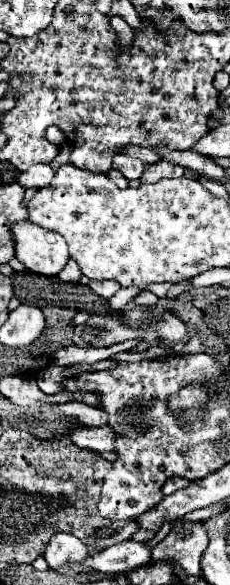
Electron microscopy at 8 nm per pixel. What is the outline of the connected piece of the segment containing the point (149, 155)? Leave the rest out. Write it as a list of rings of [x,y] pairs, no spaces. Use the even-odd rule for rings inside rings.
[[[129,147],[123,153],[131,155],[131,157],[137,157],[145,165],[153,165],[153,163],[159,163],[163,159],[163,157],[159,157],[159,153],[155,149],[143,149],[143,147]]]

